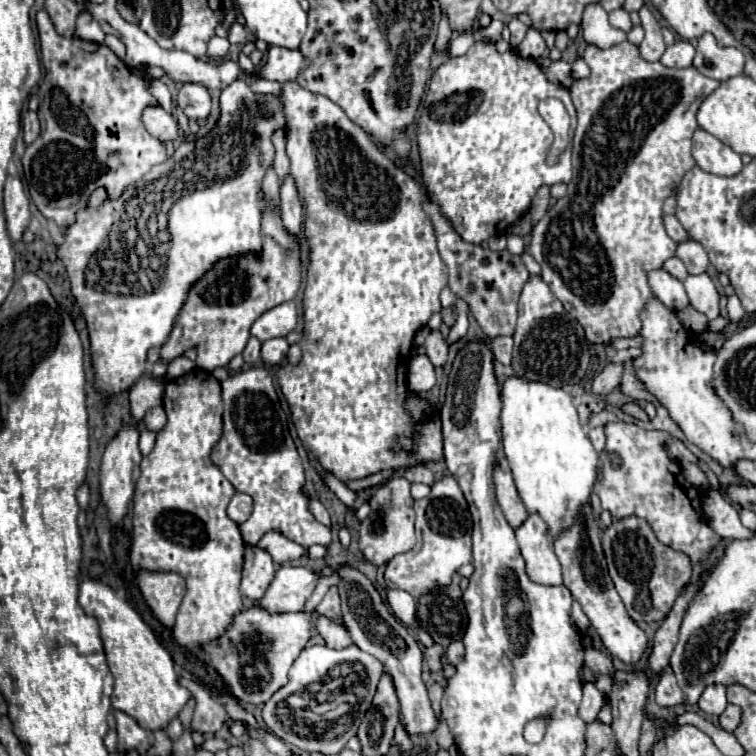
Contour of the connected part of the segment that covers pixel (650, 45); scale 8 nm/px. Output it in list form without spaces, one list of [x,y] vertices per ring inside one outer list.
[[[646,6],[640,8],[640,20],[642,20],[642,26],[646,30],[646,38],[640,44],[640,56],[646,62],[658,62],[666,50],[666,44],[662,38],[662,28]]]

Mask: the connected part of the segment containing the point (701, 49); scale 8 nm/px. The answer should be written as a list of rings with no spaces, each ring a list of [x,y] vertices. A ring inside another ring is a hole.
[[[704,34],[696,46],[694,68],[700,70],[704,76],[724,82],[732,76],[742,74],[744,56],[736,48],[722,48],[716,44],[712,34]]]

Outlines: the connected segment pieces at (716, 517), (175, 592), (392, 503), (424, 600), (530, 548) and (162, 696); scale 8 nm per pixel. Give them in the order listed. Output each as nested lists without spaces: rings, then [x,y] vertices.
[[[708,490],[704,494],[702,510],[704,510],[708,526],[714,532],[718,532],[718,536],[722,536],[726,540],[754,538],[754,532],[740,524],[738,512],[734,512],[734,506],[728,500],[724,500],[724,496],[718,490]]]
[[[138,572],[138,588],[150,606],[152,614],[172,628],[180,602],[186,594],[186,580],[176,572]]]
[[[398,476],[386,480],[380,486],[374,486],[368,504],[370,504],[368,520],[364,518],[358,530],[360,534],[358,546],[364,558],[374,566],[382,566],[388,560],[392,560],[396,554],[412,550],[416,536],[414,536],[414,500],[410,496],[410,482]]]
[[[454,574],[450,586],[434,586],[418,598],[416,614],[422,630],[426,630],[436,644],[448,646],[452,640],[462,640],[468,616],[458,586],[460,576]]]
[[[532,512],[522,526],[516,528],[516,540],[520,544],[522,556],[526,560],[528,576],[538,584],[560,586],[562,584],[562,570],[560,562],[550,548],[548,526],[540,518],[540,514]]]
[[[88,578],[80,582],[78,590],[80,606],[100,624],[100,638],[104,644],[106,662],[114,676],[112,708],[122,710],[124,714],[146,716],[148,728],[166,728],[168,722],[178,716],[186,700],[192,696],[186,688],[178,684],[170,654],[162,648],[154,632],[144,624],[138,612],[128,604],[128,600],[118,598],[108,584],[96,578]]]

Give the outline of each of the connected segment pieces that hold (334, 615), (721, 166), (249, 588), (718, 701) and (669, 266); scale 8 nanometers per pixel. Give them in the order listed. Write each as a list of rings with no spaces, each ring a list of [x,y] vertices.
[[[330,586],[330,590],[326,592],[324,600],[316,606],[316,612],[330,618],[336,624],[342,624],[342,612],[340,612],[340,594],[336,586]]]
[[[704,130],[694,132],[692,156],[704,172],[716,176],[736,176],[742,170],[740,154],[732,152],[732,148],[728,148],[726,144],[722,144]]]
[[[244,546],[244,570],[240,590],[250,600],[260,600],[276,574],[272,556],[258,546]]]
[[[722,684],[706,686],[700,700],[698,700],[700,710],[704,710],[706,714],[714,714],[714,716],[724,712],[726,704],[728,704],[726,702],[726,686],[722,686]]]
[[[672,256],[672,258],[668,258],[668,260],[664,262],[664,270],[670,272],[670,274],[672,274],[674,278],[678,278],[678,280],[684,280],[684,276],[688,276],[688,270],[686,270],[684,262],[682,262],[680,258],[676,258],[676,256]]]

